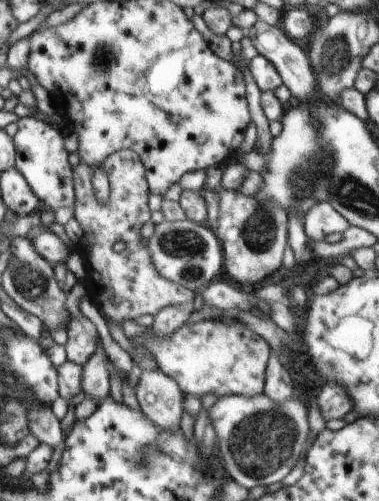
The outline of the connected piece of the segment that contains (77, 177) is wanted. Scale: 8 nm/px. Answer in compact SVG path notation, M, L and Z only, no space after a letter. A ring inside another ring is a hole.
M128 149L116 151L106 157L102 169L111 185L110 197L106 203L100 203L93 194L92 169L84 163L74 169L74 219L90 241L90 247L81 249L85 246L83 237L77 250L84 259L87 274L82 282L92 303L95 303L99 313L106 319L123 325L128 319L135 320L146 314L155 316L164 307L193 301L194 291L164 279L164 275L154 269L148 251L148 239L141 235L141 229L144 223L151 219L152 211L148 207L150 187L146 181L146 169L137 152ZM118 241L125 245L125 249L120 253L114 249Z

